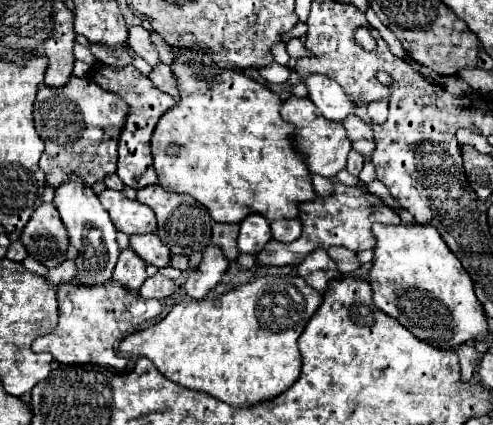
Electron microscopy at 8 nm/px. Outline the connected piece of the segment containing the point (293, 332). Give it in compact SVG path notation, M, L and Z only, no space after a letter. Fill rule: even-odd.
M300 276L286 278L282 282L286 284L284 292L280 292L280 286L274 288L262 280L234 288L222 296L199 301L181 301L158 324L126 336L120 342L118 350L152 360L158 372L162 372L162 376L166 376L168 380L190 390L206 392L230 404L232 408L250 408L260 402L274 400L276 396L286 392L300 376L302 360L298 350L298 336L302 334L304 326L314 316L324 298L322 292L308 286L306 280Z

